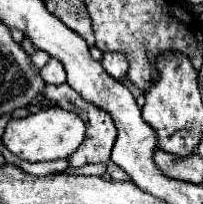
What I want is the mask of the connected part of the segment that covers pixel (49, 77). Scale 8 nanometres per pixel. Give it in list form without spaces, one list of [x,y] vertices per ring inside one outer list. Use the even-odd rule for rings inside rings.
[[[51,59],[43,69],[41,69],[41,77],[45,83],[53,83],[53,85],[61,85],[65,83],[65,69],[57,59]]]

